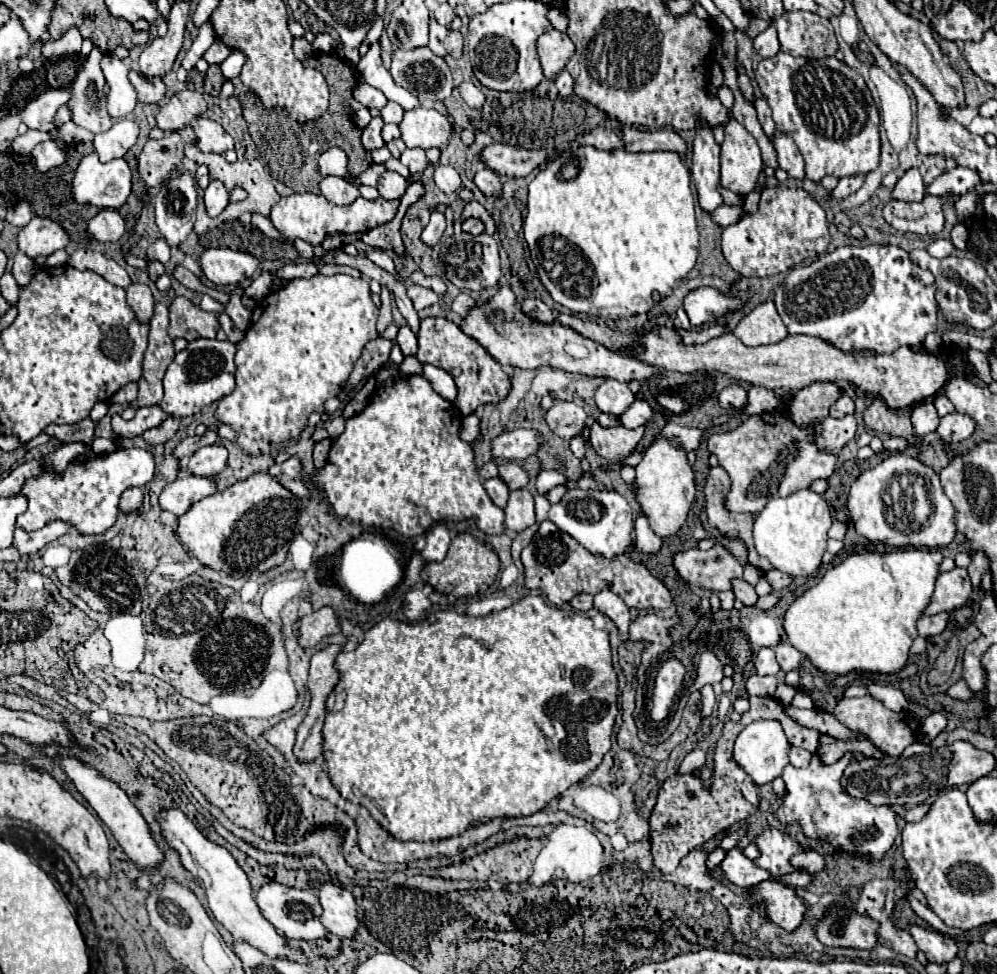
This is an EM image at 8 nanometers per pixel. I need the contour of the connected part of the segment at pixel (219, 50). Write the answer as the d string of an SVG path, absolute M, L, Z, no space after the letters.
M215 40L215 42L211 44L211 48L203 54L203 58L207 60L207 64L217 64L217 66L219 66L219 64L229 56L229 52L231 52L231 50L229 50L223 42Z

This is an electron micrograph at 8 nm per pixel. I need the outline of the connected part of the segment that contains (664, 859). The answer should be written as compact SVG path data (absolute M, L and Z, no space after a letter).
M749 696L749 710L741 716L739 722L725 722L721 740L715 748L715 768L713 768L713 786L711 790L705 790L701 784L701 778L697 774L679 776L673 774L667 778L659 792L657 792L657 804L649 818L649 842L651 842L651 856L653 864L661 874L671 874L679 860L687 856L687 852L701 848L703 842L713 838L715 834L727 830L735 822L751 816L759 806L757 786L753 780L743 774L743 770L733 760L733 742L737 734L755 720L789 720L783 706L775 698L761 698L761 696Z

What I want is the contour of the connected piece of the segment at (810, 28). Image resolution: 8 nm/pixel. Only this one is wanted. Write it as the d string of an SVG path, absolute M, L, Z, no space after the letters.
M785 12L781 18L773 22L773 26L779 32L779 42L781 50L791 54L791 56L805 56L805 58L829 58L835 56L839 50L839 42L835 38L831 22L825 22L819 14L815 12Z

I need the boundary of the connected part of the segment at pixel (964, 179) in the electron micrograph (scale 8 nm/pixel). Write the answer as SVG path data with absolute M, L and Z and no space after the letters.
M955 166L949 172L941 174L933 184L929 184L927 194L931 194L931 196L947 196L947 194L961 196L961 194L969 192L971 188L975 188L979 182L981 182L981 178L977 176L977 172L973 172L971 168Z

